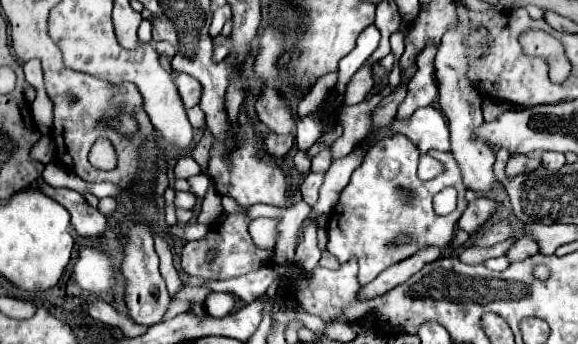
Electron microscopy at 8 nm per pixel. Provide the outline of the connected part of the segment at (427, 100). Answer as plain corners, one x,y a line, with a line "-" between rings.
429,42
423,52
417,56
417,74
413,76
413,80
409,82
409,96
407,100
401,102
399,112
397,112
397,120
409,120
409,116
421,108
421,106
429,106
437,100
437,80
435,80
435,54
437,54
439,46

